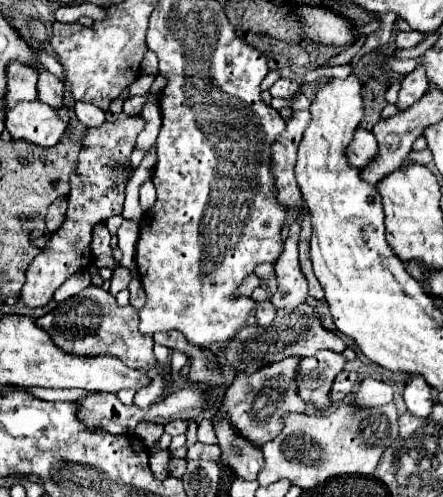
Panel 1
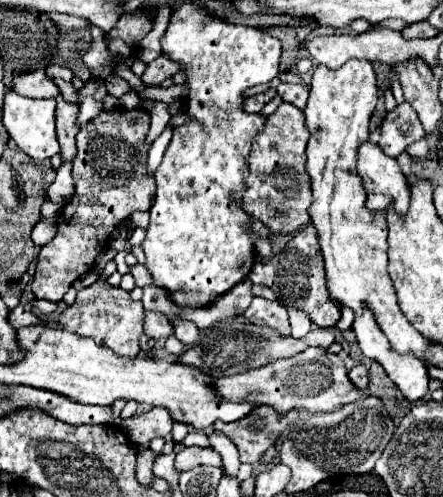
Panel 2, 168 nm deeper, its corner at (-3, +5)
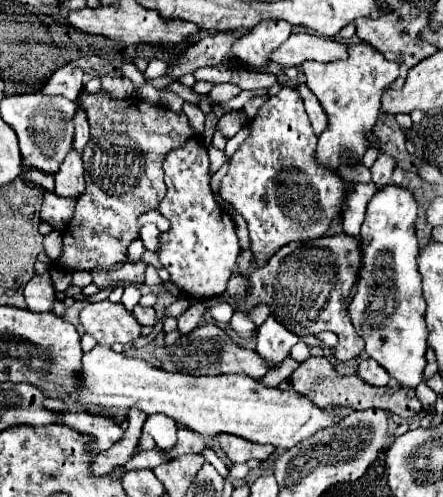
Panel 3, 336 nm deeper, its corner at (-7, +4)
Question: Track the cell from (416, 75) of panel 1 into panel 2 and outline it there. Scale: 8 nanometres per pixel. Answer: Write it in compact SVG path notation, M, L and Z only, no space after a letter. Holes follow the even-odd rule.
M408 102L396 106L396 110L388 112L382 126L380 126L380 140L378 146L384 154L396 158L410 146L412 142L424 138L426 132L418 120L418 114L412 110Z

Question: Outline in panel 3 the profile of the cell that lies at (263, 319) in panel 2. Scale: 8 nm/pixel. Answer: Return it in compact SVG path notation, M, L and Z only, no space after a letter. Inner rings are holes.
M270 315L256 331L256 351L260 357L264 357L270 365L280 365L288 355L290 349L300 341L298 335L292 335L292 331L288 331L286 327L282 327L280 321L274 319L274 315Z

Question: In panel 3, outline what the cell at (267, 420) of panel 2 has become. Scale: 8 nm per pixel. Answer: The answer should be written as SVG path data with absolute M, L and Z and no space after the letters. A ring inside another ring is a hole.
M218 435L220 449L232 463L246 463L250 459L268 459L274 453L272 445L248 443L248 439L238 439L238 435Z

